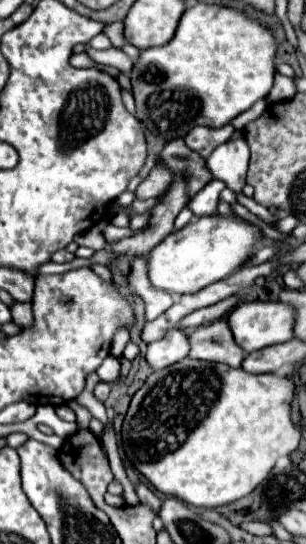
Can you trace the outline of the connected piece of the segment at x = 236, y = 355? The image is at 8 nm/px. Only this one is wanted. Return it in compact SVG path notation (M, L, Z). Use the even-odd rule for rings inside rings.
M216 320L208 326L200 326L190 334L190 358L224 362L232 368L238 368L244 360L244 350L236 346L232 330L226 320Z

